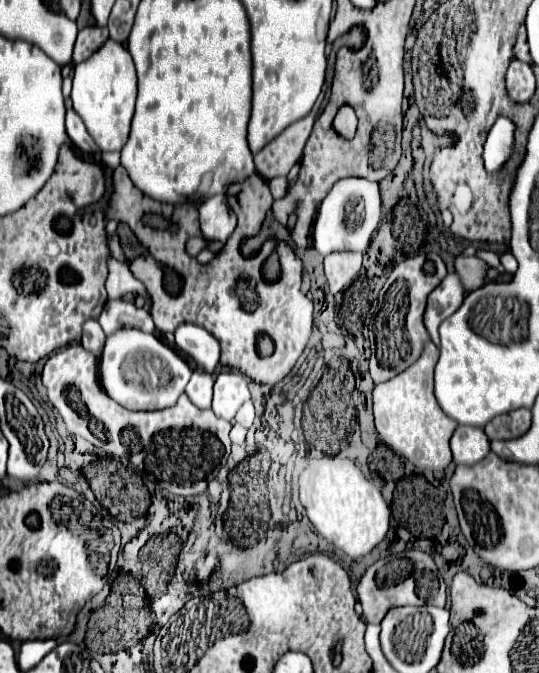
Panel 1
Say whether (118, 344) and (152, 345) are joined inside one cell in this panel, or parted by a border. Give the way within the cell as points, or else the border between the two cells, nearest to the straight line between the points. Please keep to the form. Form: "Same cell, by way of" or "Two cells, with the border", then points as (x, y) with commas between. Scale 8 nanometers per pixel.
Same cell, by way of (135, 341)

